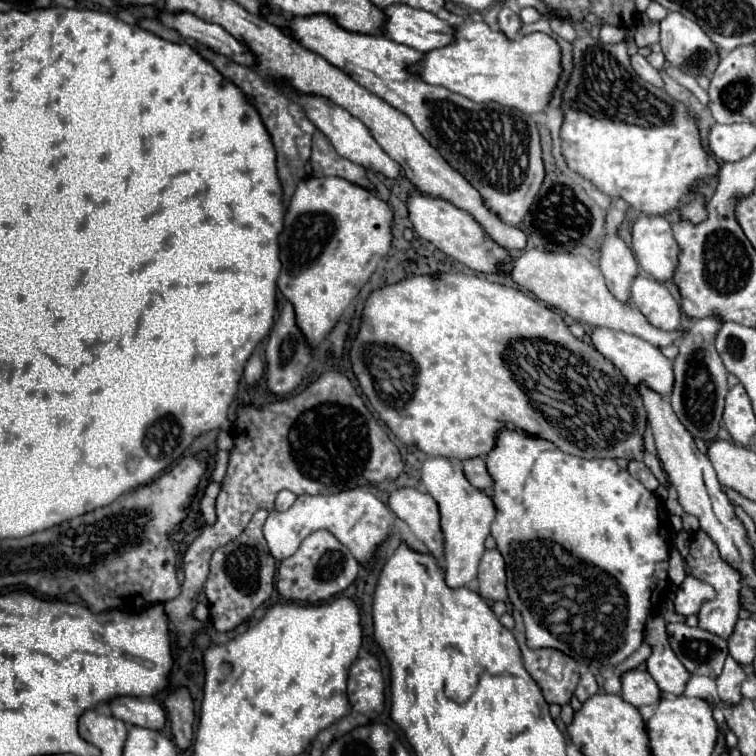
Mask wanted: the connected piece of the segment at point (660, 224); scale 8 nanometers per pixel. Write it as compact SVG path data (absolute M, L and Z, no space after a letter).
M642 216L632 226L632 252L640 266L660 282L674 280L678 244L664 216Z

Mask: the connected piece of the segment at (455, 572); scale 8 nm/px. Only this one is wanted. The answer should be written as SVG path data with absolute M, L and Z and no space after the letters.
M428 458L422 464L422 484L438 502L440 508L440 528L444 532L444 582L450 588L466 586L478 574L478 562L484 554L484 540L490 534L490 524L494 520L494 504L478 488L466 482L462 466L448 458Z

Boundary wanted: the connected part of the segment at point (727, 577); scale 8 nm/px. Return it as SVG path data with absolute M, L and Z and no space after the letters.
M698 530L692 540L690 540L690 556L688 556L688 566L692 568L692 576L698 578L700 582L706 582L710 586L714 586L716 596L712 600L706 600L702 604L702 608L698 610L698 628L708 630L720 638L728 638L734 632L734 624L738 620L738 612L740 612L740 586L742 586L742 576L728 566L720 554L718 548L714 546L714 542L702 532Z

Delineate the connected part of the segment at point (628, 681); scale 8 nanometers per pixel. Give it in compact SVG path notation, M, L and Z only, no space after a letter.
M634 668L622 674L622 698L632 706L640 708L644 704L656 704L660 696L654 678L646 670Z

